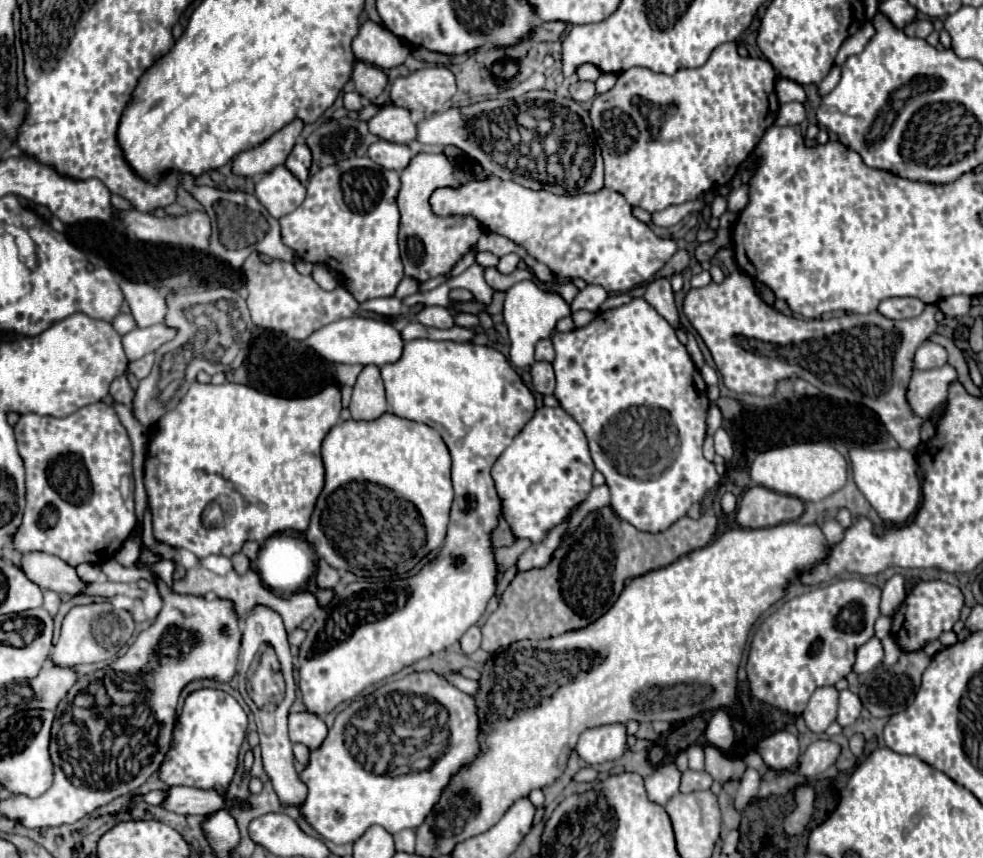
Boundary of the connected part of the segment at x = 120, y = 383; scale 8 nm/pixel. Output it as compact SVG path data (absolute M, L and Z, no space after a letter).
M121 375L121 377L117 377L117 379L113 381L113 385L111 385L111 399L113 399L113 401L123 403L123 405L131 405L133 395L135 395L135 393L131 391L125 375Z

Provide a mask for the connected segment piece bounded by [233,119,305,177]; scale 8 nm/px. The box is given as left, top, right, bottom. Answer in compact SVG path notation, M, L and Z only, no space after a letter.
M293 119L289 125L285 125L277 133L273 133L269 139L265 139L257 147L235 155L233 173L251 177L257 173L267 173L267 171L275 169L277 165L283 165L285 157L291 153L291 149L295 145L295 139L301 135L303 125L305 123L301 119Z

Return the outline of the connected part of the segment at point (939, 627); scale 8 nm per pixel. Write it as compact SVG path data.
M921 581L917 583L903 605L895 613L893 621L893 637L903 651L913 651L925 647L929 641L935 641L943 631L951 631L955 621L959 619L959 611L963 607L963 593L945 581Z

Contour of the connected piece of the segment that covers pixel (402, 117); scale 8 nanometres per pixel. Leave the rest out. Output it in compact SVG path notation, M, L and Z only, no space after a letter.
M387 103L371 121L369 131L377 135L379 139L409 145L417 139L417 125L411 119L411 113L407 109L395 107Z

